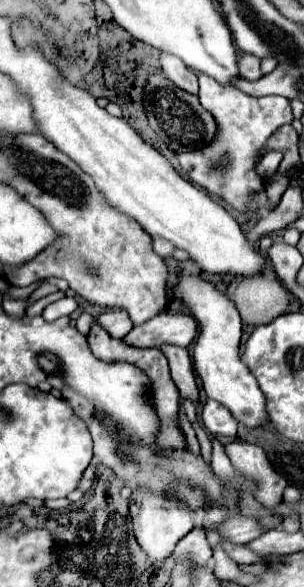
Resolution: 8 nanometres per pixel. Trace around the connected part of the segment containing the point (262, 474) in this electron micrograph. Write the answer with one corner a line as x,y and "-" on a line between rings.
232,441
230,445
226,445
226,453
232,465
240,467
242,475
254,477
256,483
260,483
260,487
256,489
256,497
264,503
264,507
274,507
282,499
286,479
280,477
280,473
272,467
262,447

